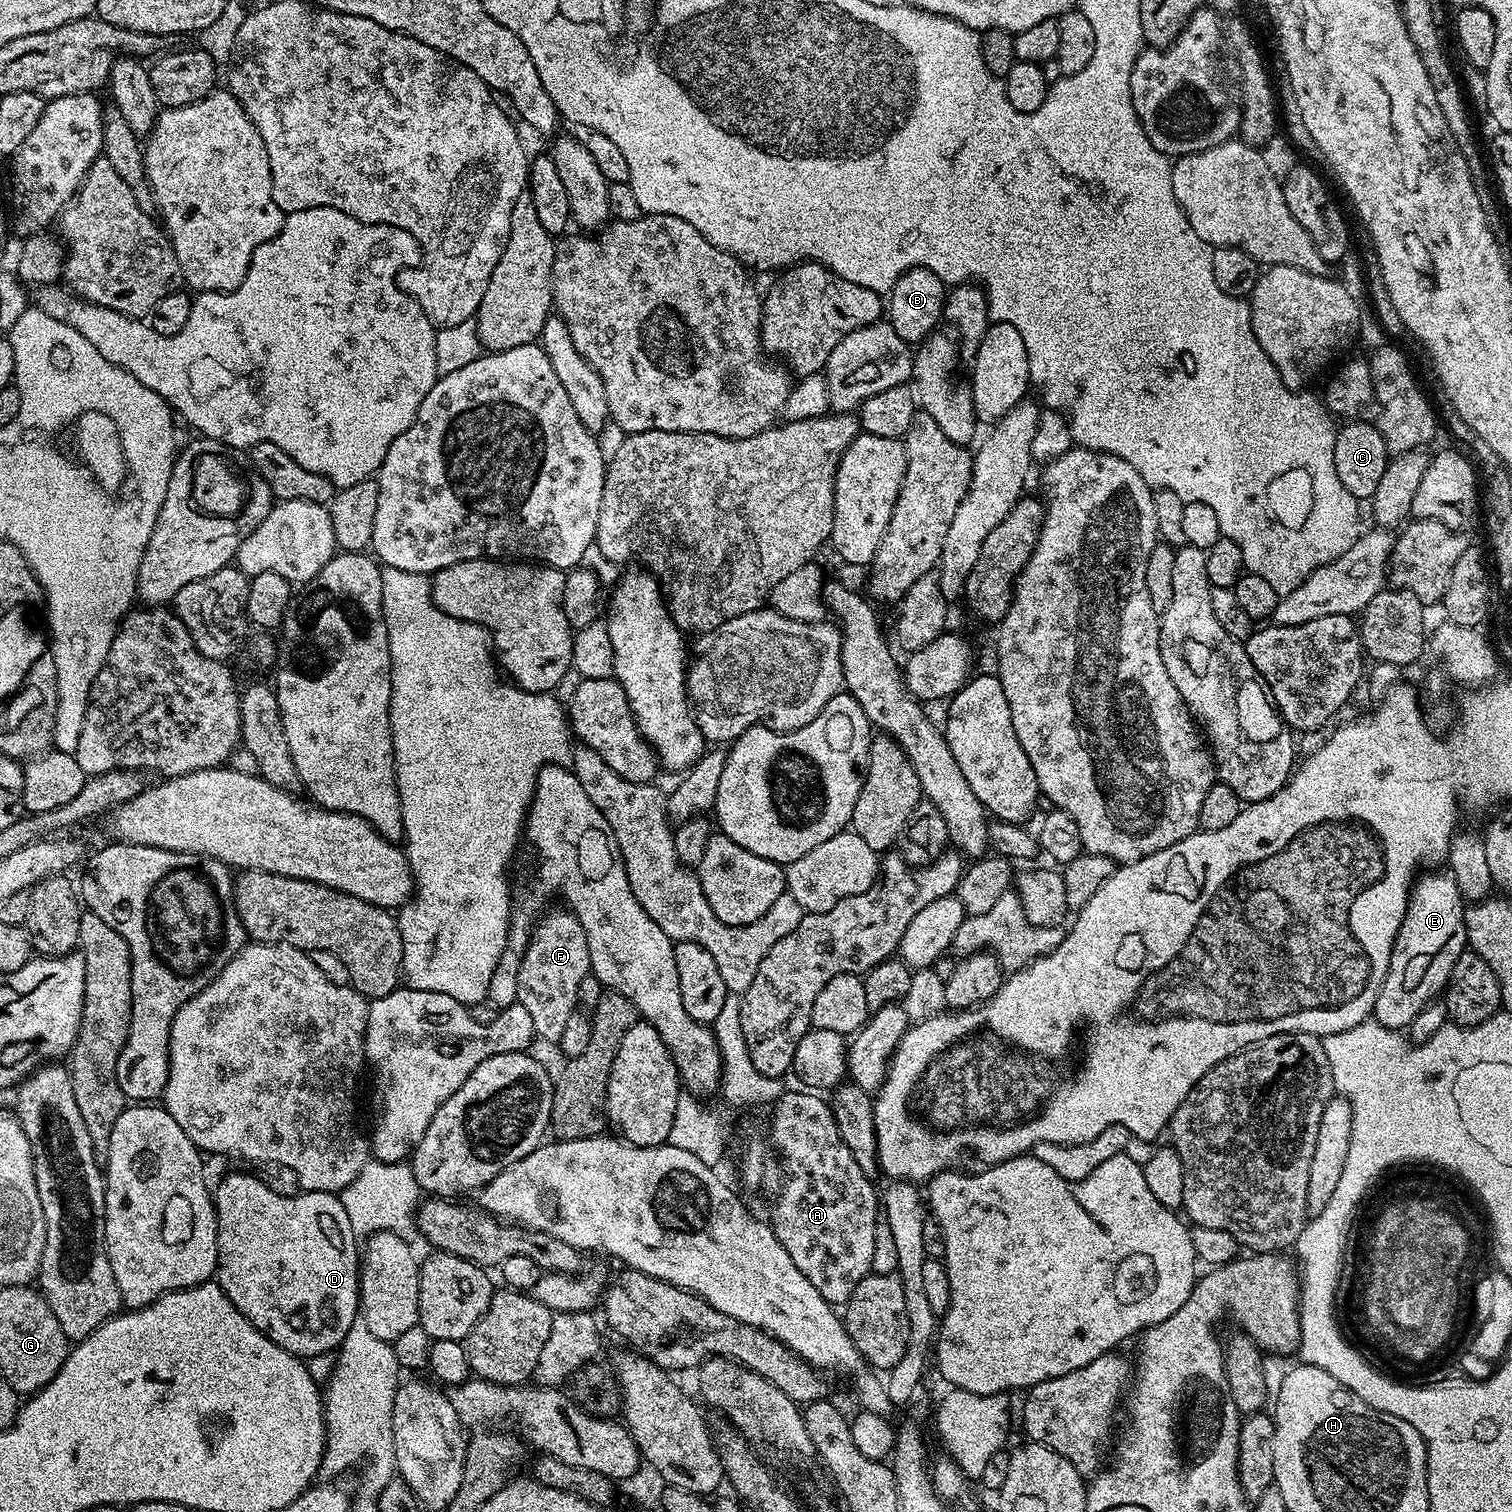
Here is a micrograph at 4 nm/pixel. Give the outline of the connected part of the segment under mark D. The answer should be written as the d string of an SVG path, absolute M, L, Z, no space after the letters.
M232 1172L220 1185L214 1188L216 1206L216 1229L218 1230L218 1258L216 1259L215 1283L234 1302L234 1306L262 1334L266 1334L278 1346L301 1358L320 1356L323 1352L335 1353L340 1343L349 1336L350 1326L357 1323L360 1312L360 1274L362 1271L362 1252L356 1249L358 1237L354 1234L354 1226L350 1226L350 1218L346 1218L346 1210L342 1206L339 1195L330 1192L301 1191L300 1196L285 1194L277 1190L271 1183L263 1184L256 1176L243 1176L240 1172Z

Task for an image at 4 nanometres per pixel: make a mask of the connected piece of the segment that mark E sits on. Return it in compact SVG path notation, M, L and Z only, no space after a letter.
M1422 876L1411 889L1408 912L1392 947L1388 973L1382 990L1378 990L1374 1009L1375 1020L1393 1030L1407 1029L1415 1016L1447 989L1454 962L1458 962L1468 943L1464 921L1466 901L1460 895L1456 877Z

